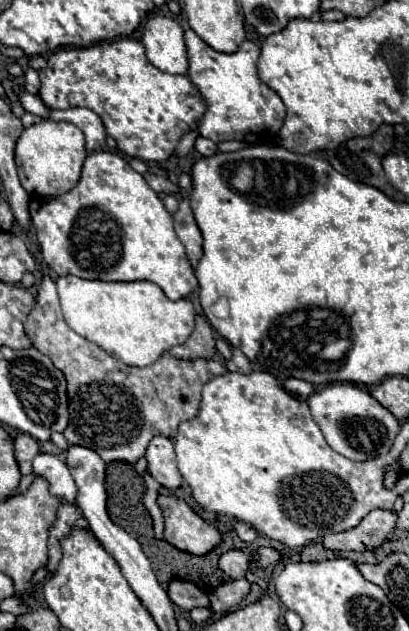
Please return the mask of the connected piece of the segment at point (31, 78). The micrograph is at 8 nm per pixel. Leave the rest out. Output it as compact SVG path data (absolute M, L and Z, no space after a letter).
M31 68L25 72L25 92L29 92L29 94L37 94L39 92L39 76Z

